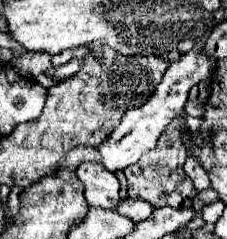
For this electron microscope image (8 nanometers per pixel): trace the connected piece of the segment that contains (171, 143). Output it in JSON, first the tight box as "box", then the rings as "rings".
{"box":[124,117,198,209],"rings":[[[176,117],[170,121],[170,125],[162,131],[158,145],[156,145],[156,163],[152,161],[140,161],[124,169],[124,175],[128,177],[128,197],[130,199],[144,199],[154,209],[156,207],[192,207],[194,199],[198,197],[198,191],[192,185],[192,179],[184,173],[184,161],[188,157],[186,147],[182,145],[182,129],[186,129],[186,117]]]}

